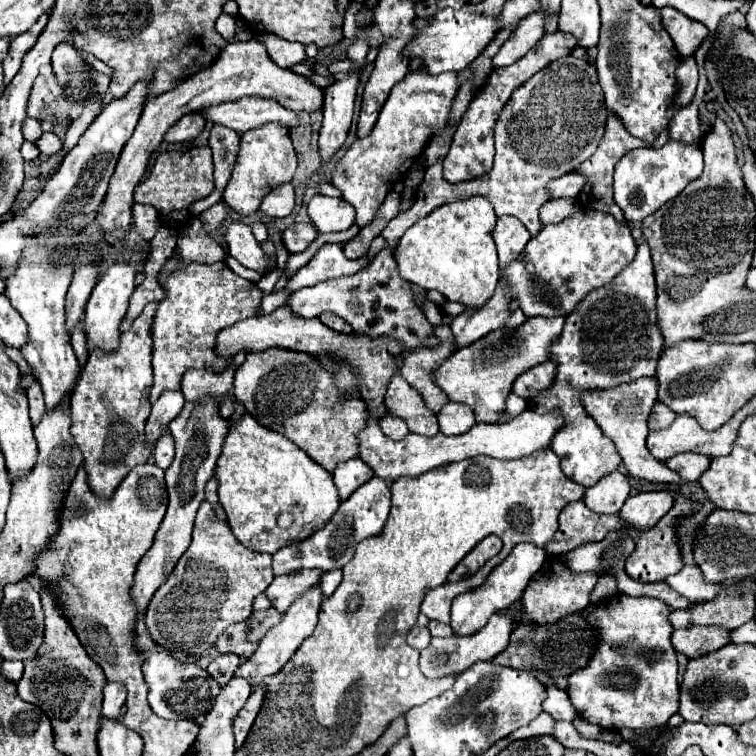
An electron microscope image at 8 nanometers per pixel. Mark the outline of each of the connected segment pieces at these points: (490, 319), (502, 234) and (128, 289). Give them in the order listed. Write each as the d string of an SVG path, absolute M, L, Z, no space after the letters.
M503 287L495 289L495 295L479 311L463 311L451 321L451 333L455 347L465 347L495 331L509 317L509 295Z
M505 215L505 217L497 219L497 225L493 229L493 239L497 245L497 253L499 253L499 267L503 269L509 261L513 261L521 255L523 247L531 239L531 235L517 217Z
M117 261L97 281L97 285L91 291L91 297L87 301L85 321L83 321L89 351L97 349L97 347L105 349L105 351L113 351L119 345L119 323L121 323L121 317L125 315L129 299L135 291L135 275L137 275L137 267L131 261Z

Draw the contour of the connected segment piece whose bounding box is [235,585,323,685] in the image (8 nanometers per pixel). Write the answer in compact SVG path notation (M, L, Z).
M313 585L313 589L309 589L309 593L303 593L297 601L293 601L293 605L281 617L279 625L275 625L273 629L269 629L269 633L261 639L261 645L257 647L257 651L253 653L253 657L245 659L239 665L239 669L237 669L235 675L249 679L251 685L263 681L269 675L275 675L289 661L289 657L297 651L297 647L313 633L313 629L317 625L317 615L319 615L321 601L323 601L323 593L321 593L319 585Z

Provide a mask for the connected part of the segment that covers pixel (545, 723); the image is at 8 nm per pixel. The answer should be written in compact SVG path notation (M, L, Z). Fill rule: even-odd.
M541 713L541 715L539 715L537 719L533 719L529 725L525 725L525 727L521 727L521 729L513 731L513 733L509 735L509 739L511 739L511 741L515 741L515 739L525 739L525 737L549 735L549 733L553 731L553 723L555 723L555 719L553 719L551 715Z

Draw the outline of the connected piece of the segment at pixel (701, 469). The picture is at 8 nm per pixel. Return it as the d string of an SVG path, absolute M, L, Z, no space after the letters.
M681 453L665 461L665 465L679 473L685 481L697 481L709 469L709 463L711 459L707 455L697 453Z

